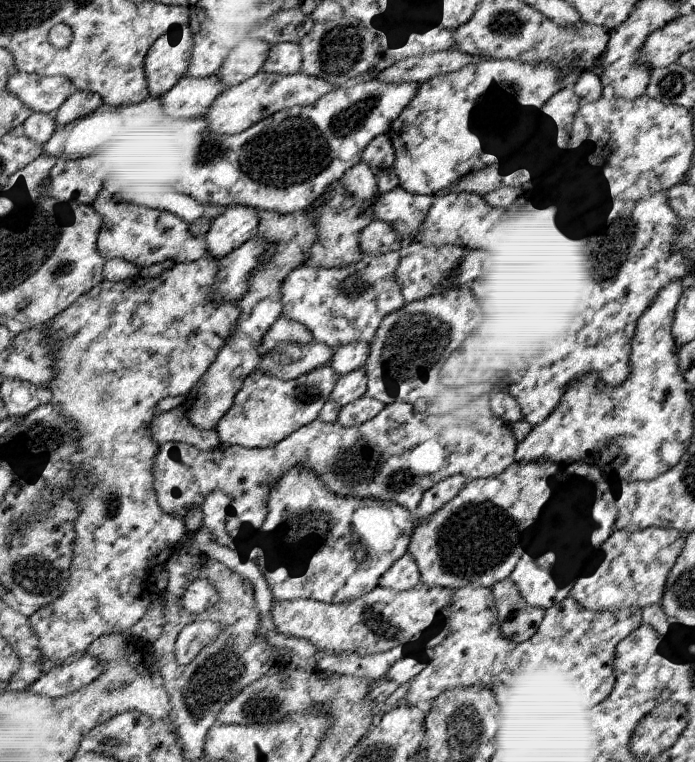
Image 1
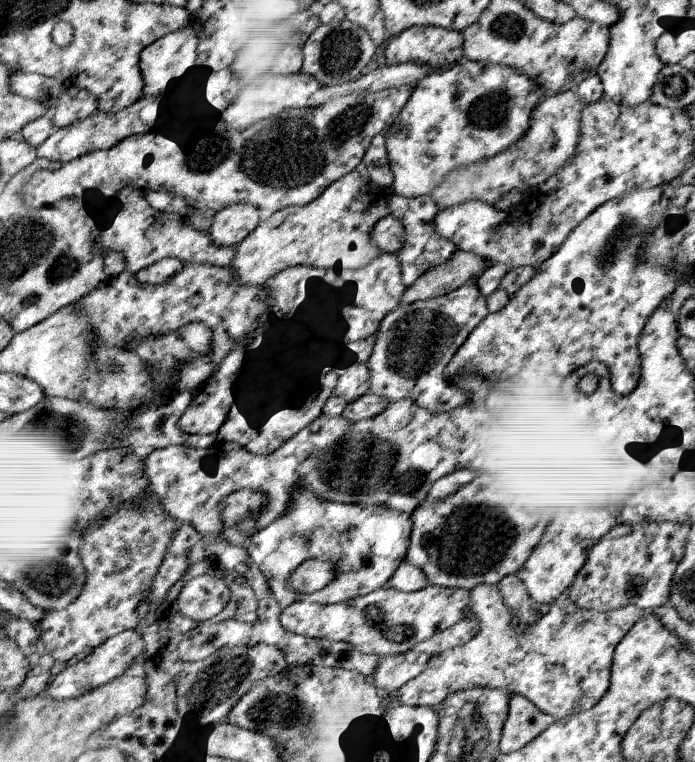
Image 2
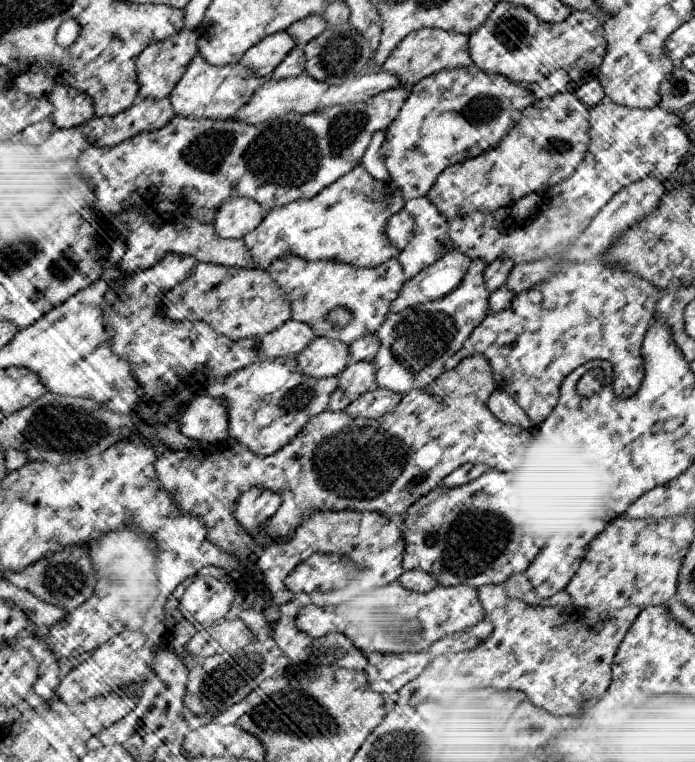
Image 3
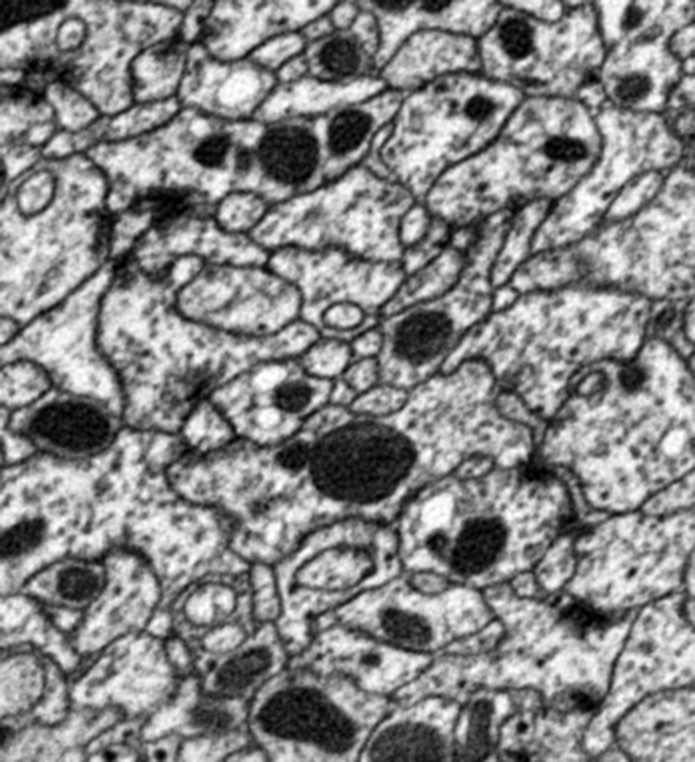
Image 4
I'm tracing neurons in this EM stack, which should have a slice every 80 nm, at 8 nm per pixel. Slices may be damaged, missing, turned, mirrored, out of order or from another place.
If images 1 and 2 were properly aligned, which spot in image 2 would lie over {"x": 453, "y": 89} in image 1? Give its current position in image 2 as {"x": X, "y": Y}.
{"x": 453, "y": 89}

